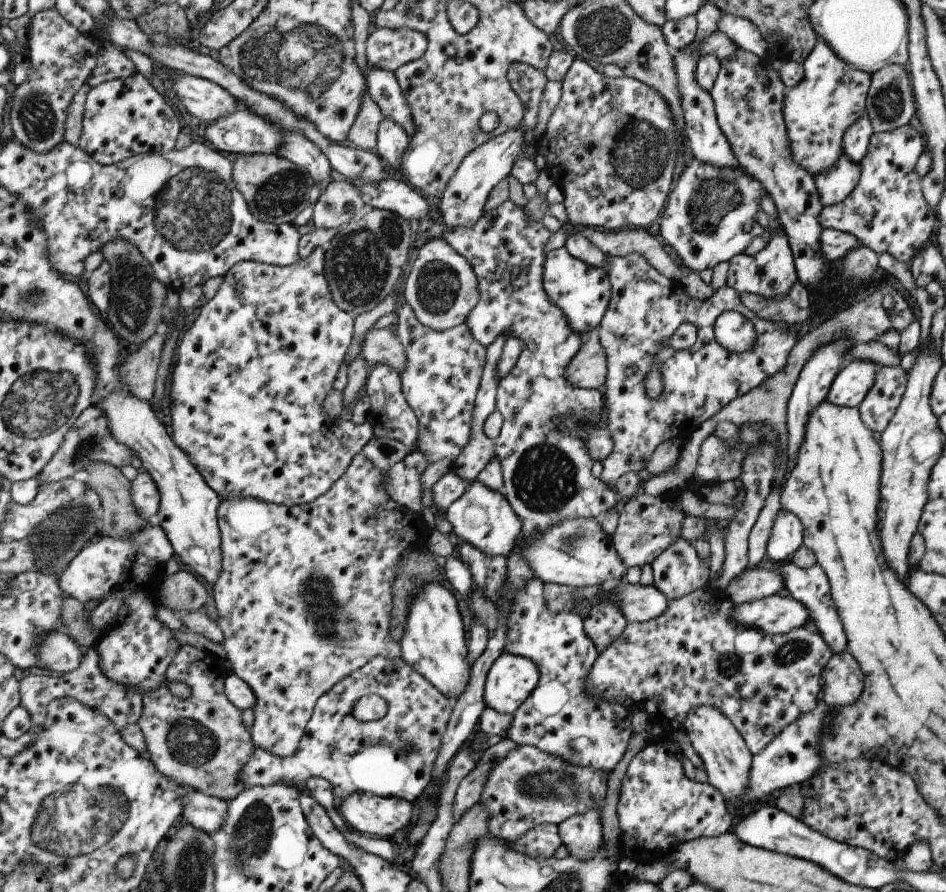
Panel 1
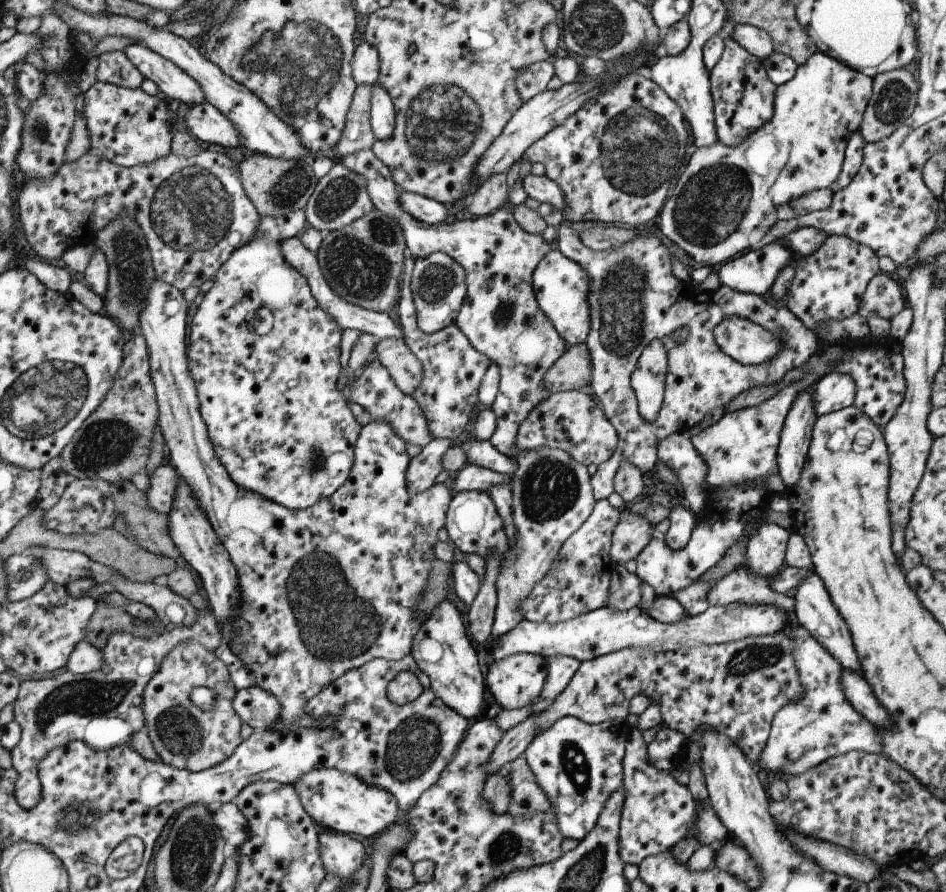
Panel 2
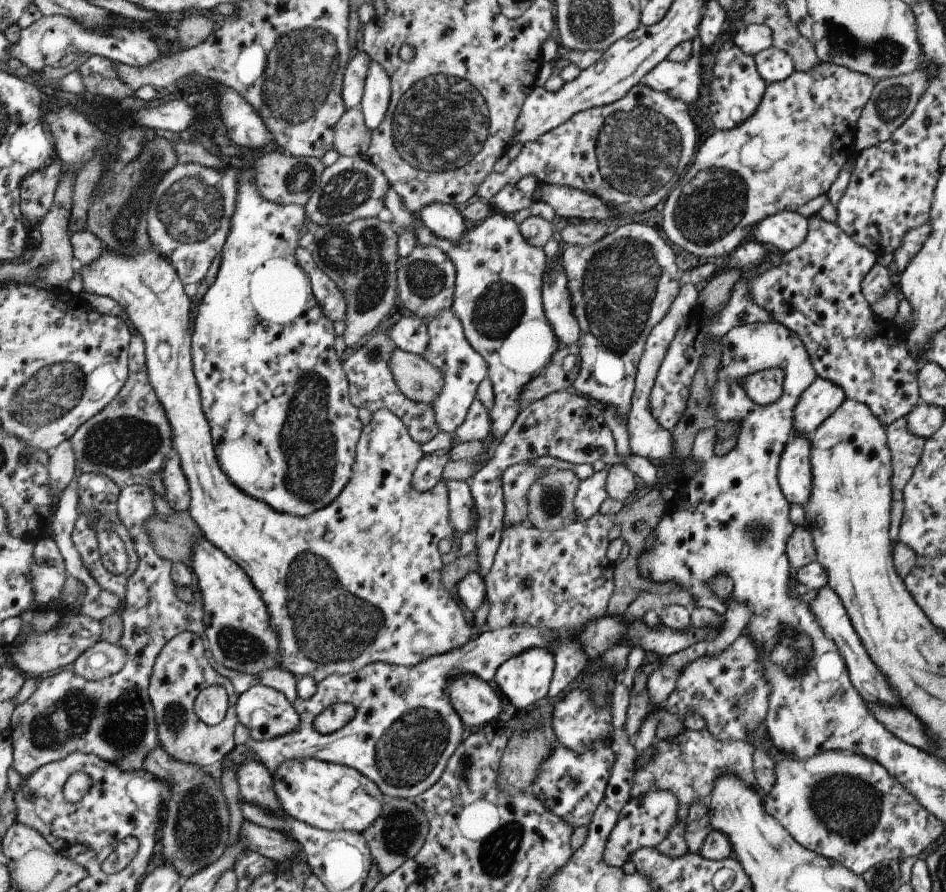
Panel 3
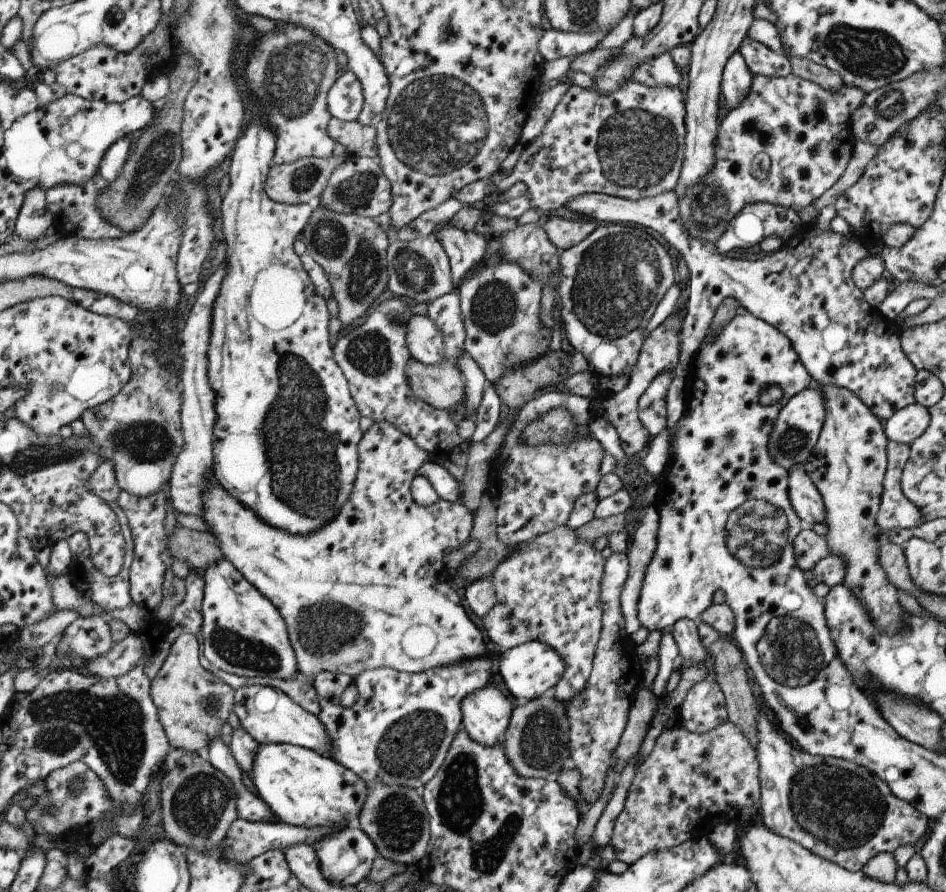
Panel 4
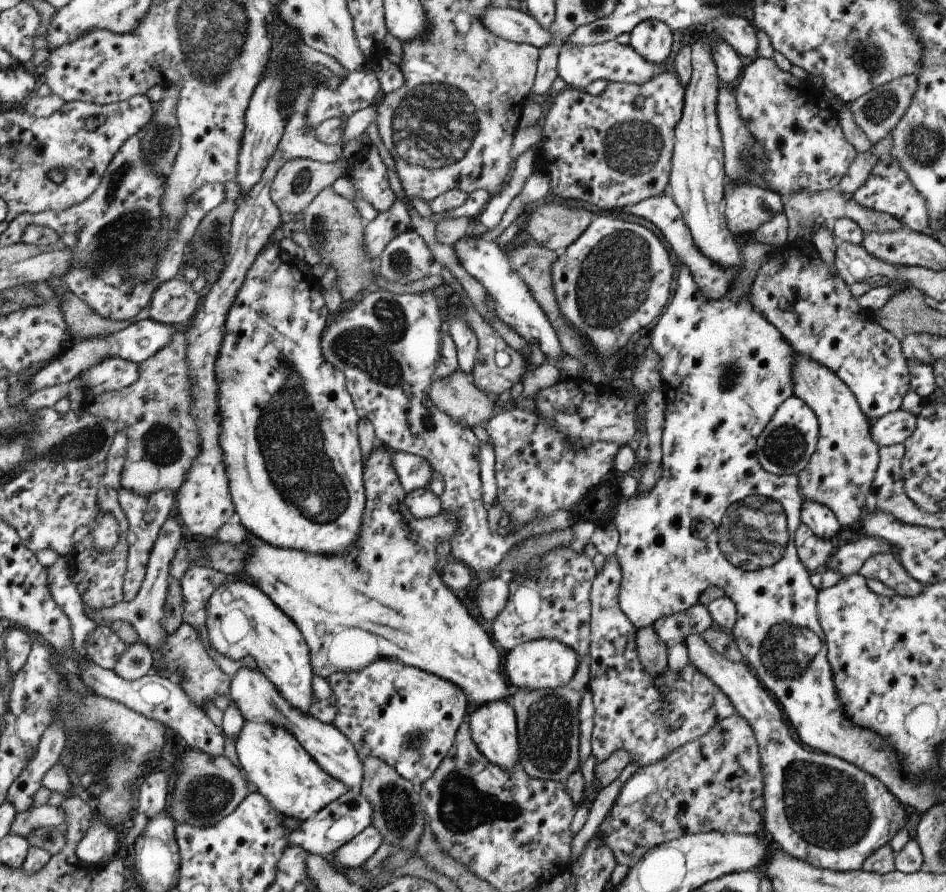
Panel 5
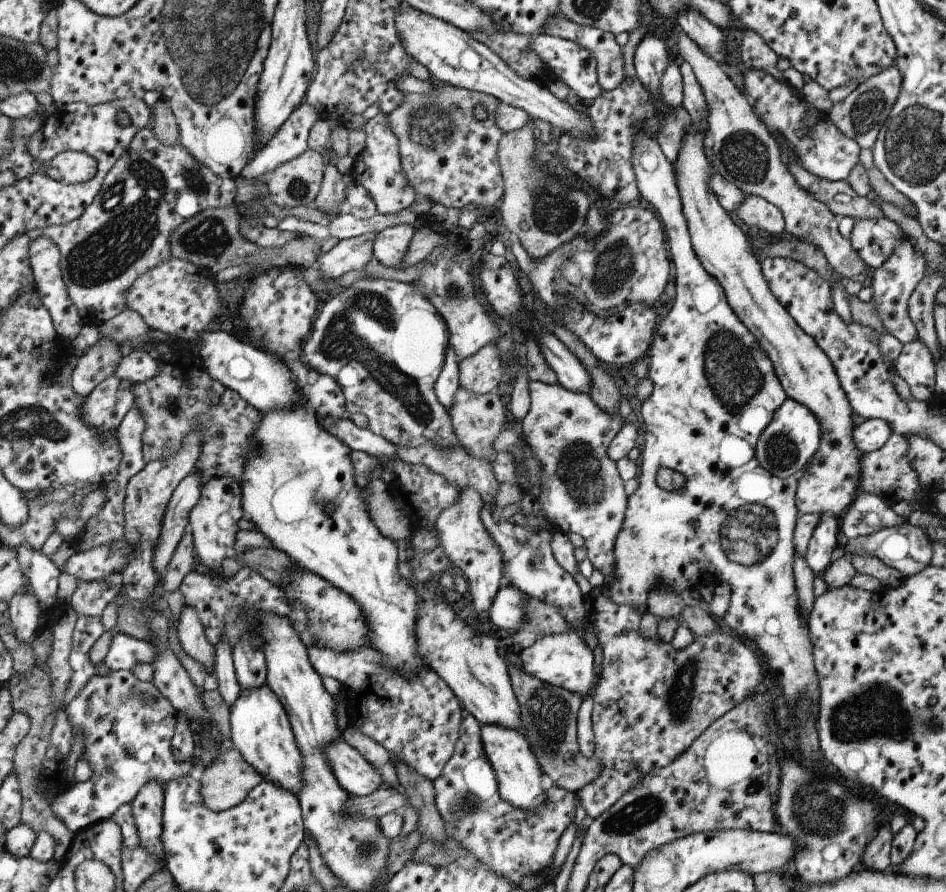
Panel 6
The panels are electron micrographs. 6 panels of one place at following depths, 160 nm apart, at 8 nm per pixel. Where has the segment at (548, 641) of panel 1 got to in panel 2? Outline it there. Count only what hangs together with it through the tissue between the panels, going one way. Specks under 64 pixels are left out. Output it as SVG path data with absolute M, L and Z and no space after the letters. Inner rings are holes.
M567 656L549 657L546 660L547 676L543 682L541 694L530 705L531 715L543 712L553 702L553 698L567 686L580 664L577 660ZM565 716L553 722L547 730L539 732L522 753L521 756L525 758L541 794L545 794L545 798L549 800L550 810L555 814L557 829L563 839L569 838L580 842L595 826L595 818L603 809L609 794L613 794L617 786L622 786L622 759L625 742L631 730L632 726L623 719L585 724L573 716Z

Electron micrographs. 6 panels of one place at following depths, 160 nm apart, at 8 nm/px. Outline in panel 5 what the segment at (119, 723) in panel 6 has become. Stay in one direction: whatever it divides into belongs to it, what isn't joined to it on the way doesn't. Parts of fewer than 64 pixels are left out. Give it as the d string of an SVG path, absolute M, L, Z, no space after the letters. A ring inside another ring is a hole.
M38 806L30 807L27 811L19 812L15 816L15 820L11 822L10 834L19 834L26 838L27 834L35 828L43 826L54 826L58 829L65 829L65 814L61 810L61 806Z

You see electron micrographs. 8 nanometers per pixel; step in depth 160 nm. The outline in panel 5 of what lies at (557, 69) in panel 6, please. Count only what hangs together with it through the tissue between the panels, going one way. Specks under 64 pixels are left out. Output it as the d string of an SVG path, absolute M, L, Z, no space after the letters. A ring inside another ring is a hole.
M609 40L602 44L586 46L565 46L558 51L556 72L567 84L567 87L575 90L585 90L595 80L607 80L608 82L625 82L643 84L655 76L659 76L665 70L664 64L647 64L635 50L628 45L619 45L615 40Z

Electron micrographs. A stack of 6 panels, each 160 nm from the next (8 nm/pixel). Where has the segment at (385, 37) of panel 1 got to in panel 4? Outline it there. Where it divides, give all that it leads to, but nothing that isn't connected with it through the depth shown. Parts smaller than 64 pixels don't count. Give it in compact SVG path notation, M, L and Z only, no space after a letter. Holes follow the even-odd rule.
M349 70L329 87L326 94L326 107L332 117L342 121L355 121L362 109L362 90L357 77Z

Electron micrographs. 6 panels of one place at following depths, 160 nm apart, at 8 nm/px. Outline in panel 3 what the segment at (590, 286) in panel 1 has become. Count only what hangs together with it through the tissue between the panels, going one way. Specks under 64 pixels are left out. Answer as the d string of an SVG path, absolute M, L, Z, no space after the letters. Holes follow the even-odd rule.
M558 259L545 266L540 291L543 315L556 340L565 345L575 344L579 334L578 322L570 309L566 276Z

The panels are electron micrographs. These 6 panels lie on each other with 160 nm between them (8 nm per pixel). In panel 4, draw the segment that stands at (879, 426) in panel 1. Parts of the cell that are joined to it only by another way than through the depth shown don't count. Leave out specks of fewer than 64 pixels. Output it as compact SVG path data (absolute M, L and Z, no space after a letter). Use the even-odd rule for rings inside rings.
M669 191L632 201L603 193L585 193L570 198L563 206L594 221L633 222L646 229L649 228L653 233L664 236L665 244L681 254L689 270L689 296L678 330L678 356L687 356L687 362L690 362L708 332L712 312L725 297L733 297L740 302L741 309L774 326L789 339L801 364L811 376L812 383L847 389L879 420L887 420L894 412L914 402L914 378L917 368L909 362L901 350L900 328L897 322L891 322L877 308L867 305L862 290L858 289L851 280L853 267L863 261L867 255L871 255L859 241L829 229L821 230L816 226L816 217L814 217L811 228L791 235L774 254L755 261L743 258L731 259L720 255L713 243L702 243L684 231L679 220L676 197L674 191Z

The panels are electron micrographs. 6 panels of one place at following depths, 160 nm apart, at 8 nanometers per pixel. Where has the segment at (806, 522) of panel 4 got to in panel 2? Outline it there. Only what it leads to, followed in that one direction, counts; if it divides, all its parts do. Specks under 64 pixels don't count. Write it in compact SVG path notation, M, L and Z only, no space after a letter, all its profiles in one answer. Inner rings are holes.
M813 386L797 394L797 398L791 402L791 408L781 428L776 462L777 476L781 478L785 489L795 486L807 458L812 427L817 418L813 414L811 394Z

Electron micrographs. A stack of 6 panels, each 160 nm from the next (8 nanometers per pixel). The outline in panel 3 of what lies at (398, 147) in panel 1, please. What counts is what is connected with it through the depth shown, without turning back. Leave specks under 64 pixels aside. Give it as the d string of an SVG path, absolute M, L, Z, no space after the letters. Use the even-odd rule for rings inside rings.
M368 58L368 71L362 88L359 108L365 126L372 131L379 126L390 101L390 82L385 71Z

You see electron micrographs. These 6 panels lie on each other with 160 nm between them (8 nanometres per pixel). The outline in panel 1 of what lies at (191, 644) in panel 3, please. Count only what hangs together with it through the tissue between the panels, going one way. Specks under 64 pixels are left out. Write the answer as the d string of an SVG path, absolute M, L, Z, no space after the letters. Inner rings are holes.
M181 645L165 668L165 680L161 682L161 686L157 686L154 692L141 696L142 710L136 726L139 726L143 734L149 760L160 774L165 778L171 778L181 786L189 786L206 796L229 802L244 790L241 782L237 782L237 774L241 772L241 764L247 762L249 754L253 752L254 745L249 732L243 727L242 712L234 708L225 697L223 682L229 675L225 663L226 660L208 651L198 650L190 645ZM179 682L192 688L191 696L187 700L177 698L168 691L168 685Z

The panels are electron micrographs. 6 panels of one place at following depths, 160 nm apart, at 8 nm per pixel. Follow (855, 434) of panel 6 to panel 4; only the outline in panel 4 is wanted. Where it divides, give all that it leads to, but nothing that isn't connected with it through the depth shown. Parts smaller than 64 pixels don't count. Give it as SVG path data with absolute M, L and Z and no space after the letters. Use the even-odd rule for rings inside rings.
M915 402L894 412L886 421L884 435L887 440L898 443L913 442L929 424L928 410Z

